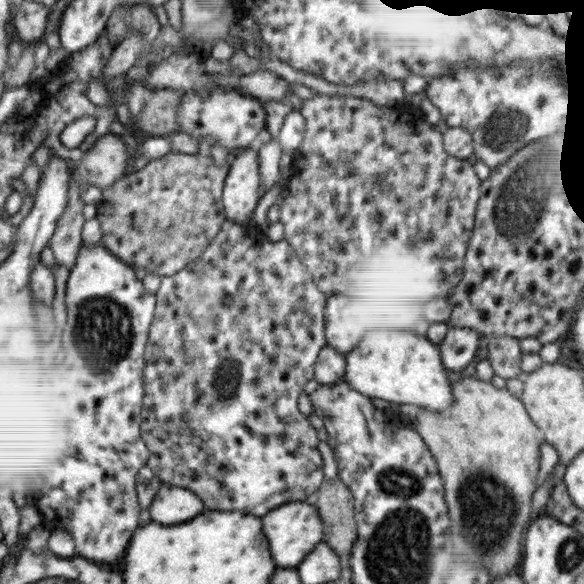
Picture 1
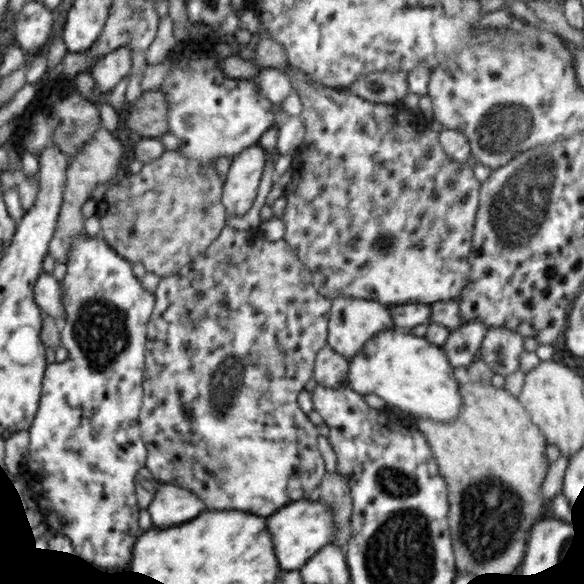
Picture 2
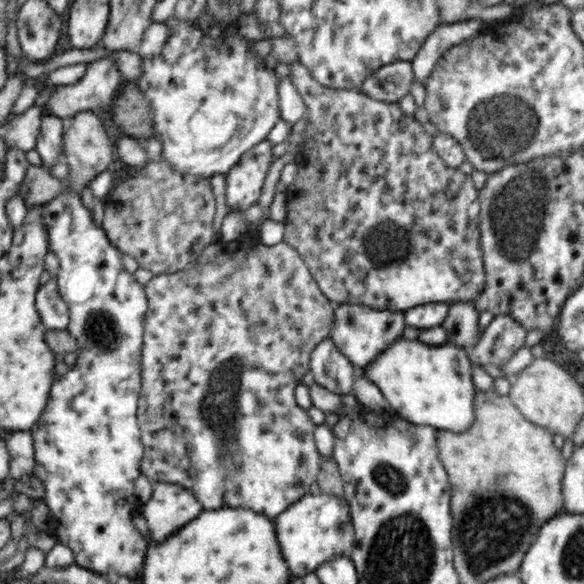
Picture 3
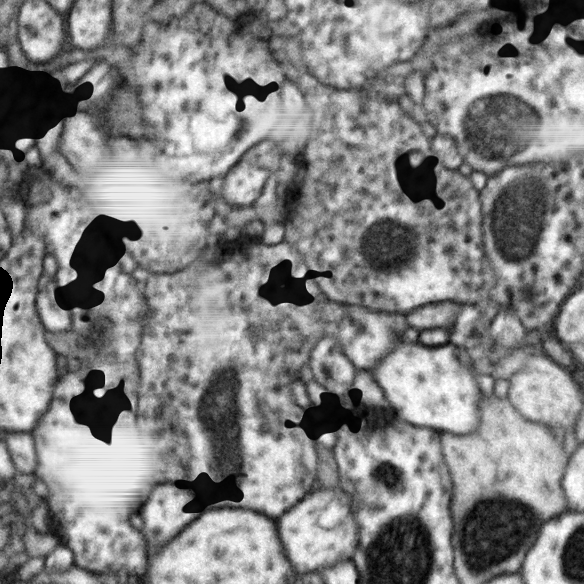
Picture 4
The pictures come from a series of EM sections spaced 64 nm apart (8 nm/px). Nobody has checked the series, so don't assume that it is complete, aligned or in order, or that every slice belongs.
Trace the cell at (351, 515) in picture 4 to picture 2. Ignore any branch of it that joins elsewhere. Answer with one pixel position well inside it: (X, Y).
(304, 529)

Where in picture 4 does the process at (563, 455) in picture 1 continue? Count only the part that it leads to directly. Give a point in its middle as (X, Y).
(541, 391)

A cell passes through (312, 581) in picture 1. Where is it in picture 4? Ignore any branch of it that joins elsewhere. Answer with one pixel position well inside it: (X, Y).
(345, 583)

